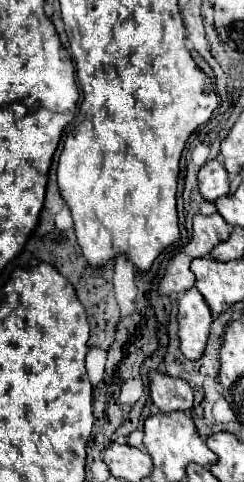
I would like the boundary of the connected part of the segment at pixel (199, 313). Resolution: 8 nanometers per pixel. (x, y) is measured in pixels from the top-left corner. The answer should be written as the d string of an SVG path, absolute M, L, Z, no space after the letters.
M189 289L185 295L179 297L179 337L181 337L181 351L189 361L197 361L203 357L209 327L213 323L213 313L197 289Z

